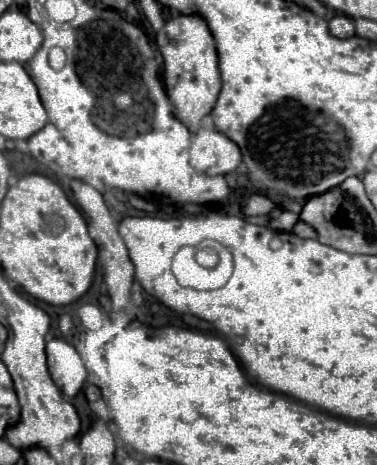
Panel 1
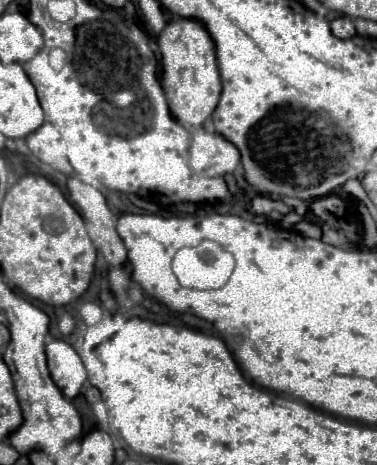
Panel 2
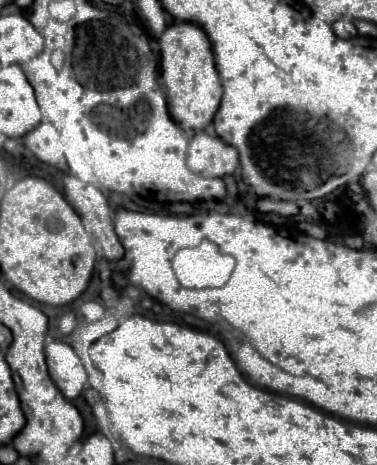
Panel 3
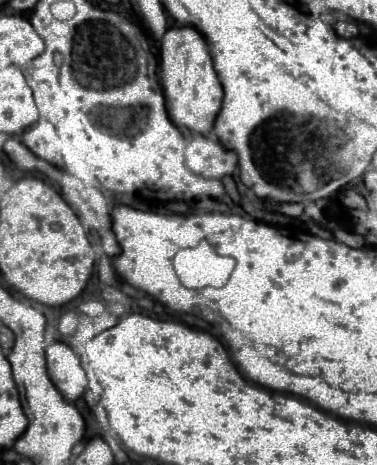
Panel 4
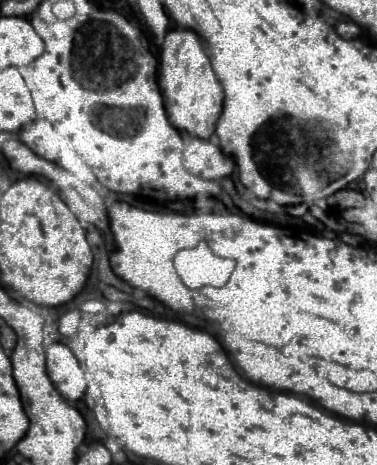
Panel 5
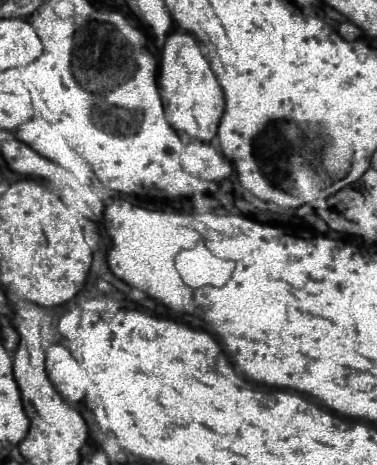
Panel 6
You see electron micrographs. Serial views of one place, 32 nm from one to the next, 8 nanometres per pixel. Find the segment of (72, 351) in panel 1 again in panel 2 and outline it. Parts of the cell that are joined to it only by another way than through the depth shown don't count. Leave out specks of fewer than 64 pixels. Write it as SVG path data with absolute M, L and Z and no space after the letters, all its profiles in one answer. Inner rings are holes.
M52 340L46 344L48 370L54 384L66 398L74 398L86 382L86 368L76 350L64 340Z

